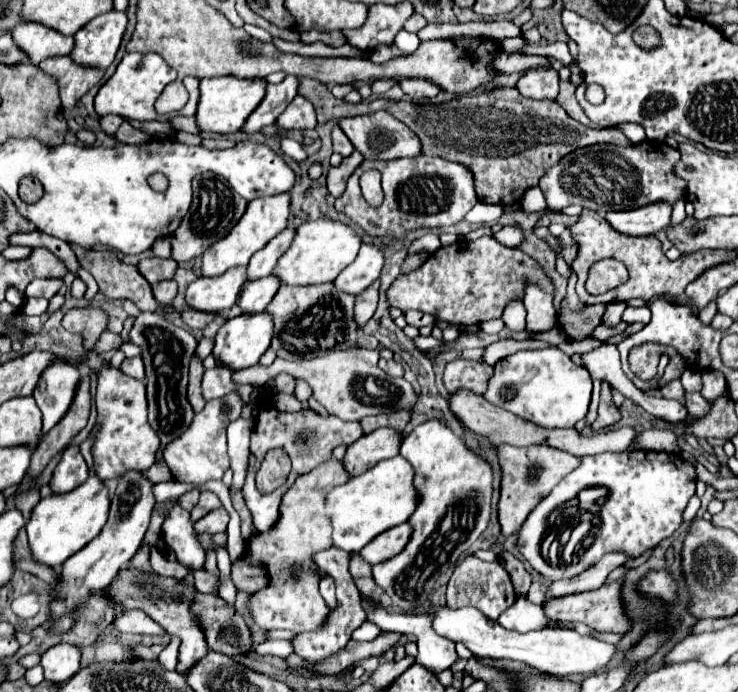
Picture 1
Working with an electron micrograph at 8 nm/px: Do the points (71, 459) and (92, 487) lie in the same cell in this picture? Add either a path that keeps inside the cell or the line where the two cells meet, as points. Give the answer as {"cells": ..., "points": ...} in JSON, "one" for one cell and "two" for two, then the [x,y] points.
{"cells":"two","points":[[53,493],[68,493],[68,491],[73,491],[88,479],[89,468],[84,457],[81,455],[79,447]]}

